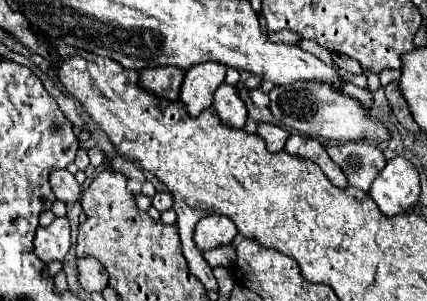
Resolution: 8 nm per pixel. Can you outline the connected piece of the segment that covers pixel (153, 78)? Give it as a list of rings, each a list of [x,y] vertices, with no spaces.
[[[160,66],[160,68],[148,68],[138,72],[138,82],[142,90],[164,98],[168,102],[176,102],[180,94],[180,84],[184,80],[184,70],[176,66]]]

